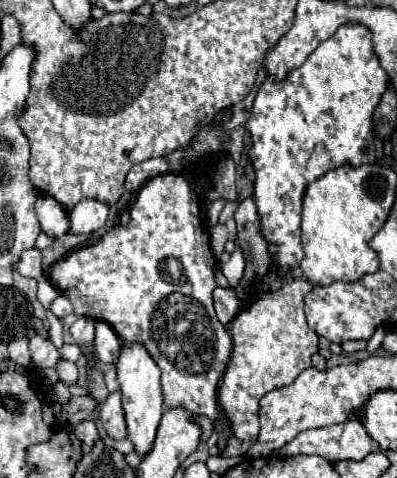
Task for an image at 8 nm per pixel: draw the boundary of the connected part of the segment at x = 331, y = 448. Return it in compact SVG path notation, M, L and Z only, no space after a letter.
M348 419L338 425L322 427L322 429L308 429L294 437L288 445L272 451L272 455L294 457L298 453L306 455L320 455L328 461L344 461L364 459L374 447L374 441L366 433L364 425L358 419Z

